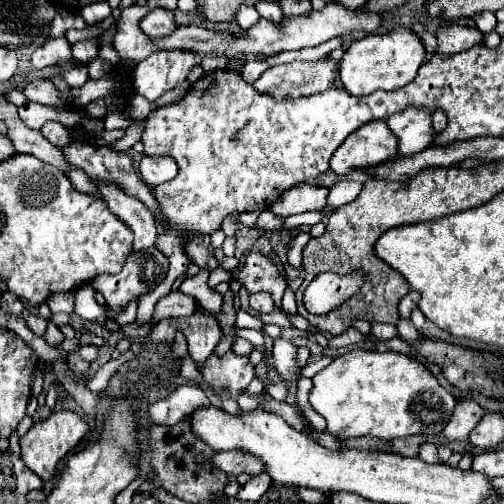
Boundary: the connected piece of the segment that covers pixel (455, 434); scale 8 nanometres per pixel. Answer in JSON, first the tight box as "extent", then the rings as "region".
{"extent":[442,400,484,442],"region":[[[460,400],[452,412],[450,422],[446,424],[442,436],[452,442],[452,440],[468,440],[468,434],[472,432],[472,428],[480,422],[480,418],[484,416],[484,410],[480,404],[472,402],[472,400]]]}

